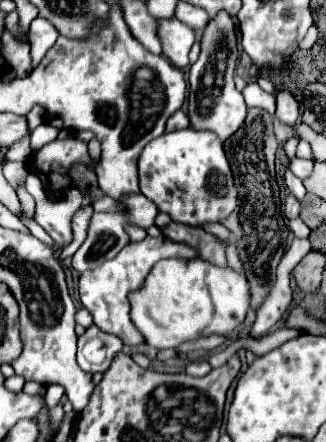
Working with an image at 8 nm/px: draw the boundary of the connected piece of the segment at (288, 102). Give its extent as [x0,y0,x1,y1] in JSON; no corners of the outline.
[275,90,299,126]

